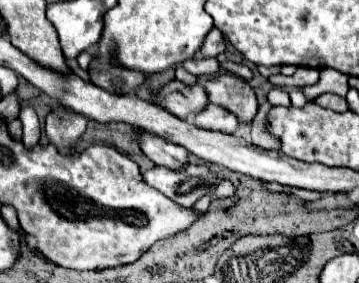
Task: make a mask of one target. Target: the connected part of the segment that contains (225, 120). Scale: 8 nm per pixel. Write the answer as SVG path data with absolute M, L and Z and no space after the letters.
M210 104L204 112L198 112L192 120L194 126L204 128L204 130L218 130L218 132L226 132L226 134L236 134L238 130L238 120L232 112Z

